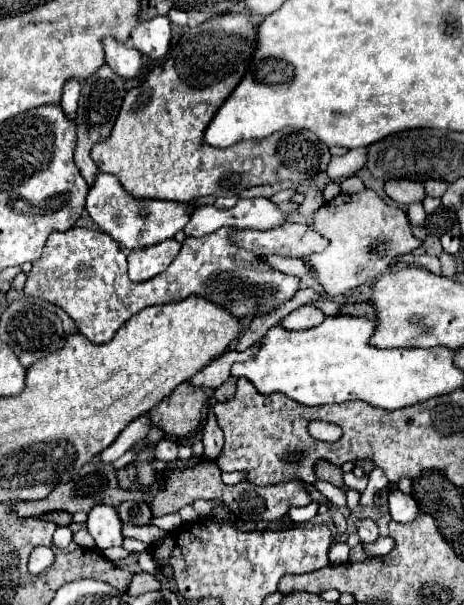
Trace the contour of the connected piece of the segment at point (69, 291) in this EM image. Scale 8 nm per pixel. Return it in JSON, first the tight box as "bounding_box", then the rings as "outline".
{"bounding_box":[25,226,299,344],"outline":[[[223,226],[213,234],[201,238],[185,238],[177,258],[169,268],[149,282],[131,282],[127,278],[127,258],[115,240],[103,236],[99,230],[71,228],[69,232],[51,232],[43,248],[43,256],[33,262],[27,274],[25,294],[63,308],[93,344],[107,344],[117,328],[133,314],[147,306],[179,302],[185,296],[201,296],[219,308],[225,308],[239,320],[251,316],[265,316],[291,300],[299,290],[297,276],[283,276],[283,282],[271,284],[273,278],[263,274],[277,274],[269,264],[261,262],[249,250],[231,242],[233,228]]]}

